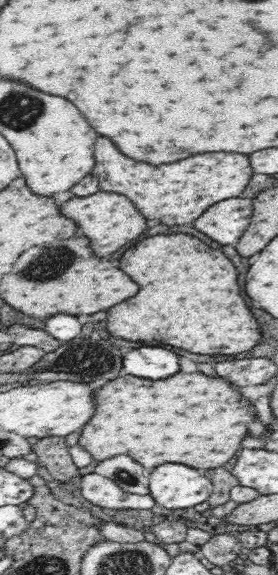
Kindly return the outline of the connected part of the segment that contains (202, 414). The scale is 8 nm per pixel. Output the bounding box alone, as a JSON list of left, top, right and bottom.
[79,373,253,470]

